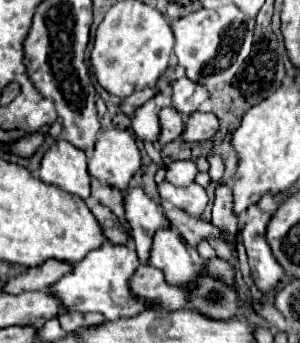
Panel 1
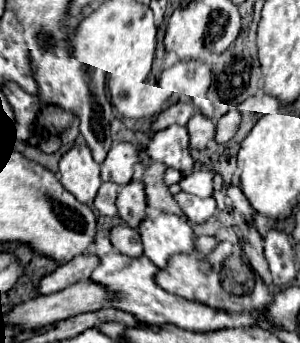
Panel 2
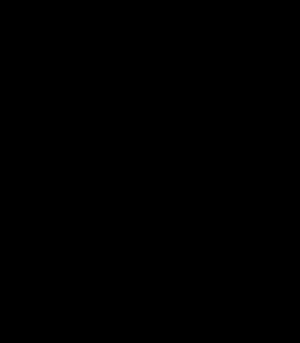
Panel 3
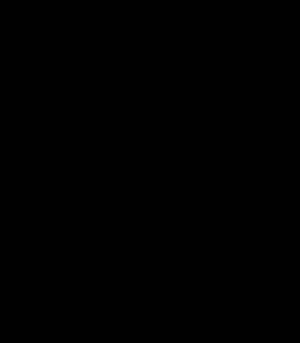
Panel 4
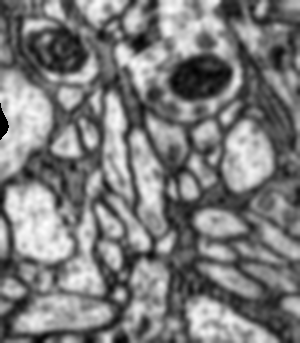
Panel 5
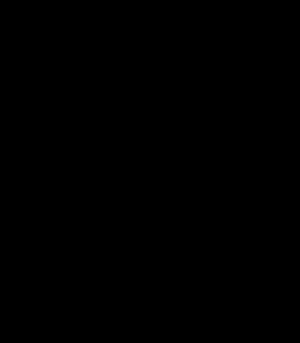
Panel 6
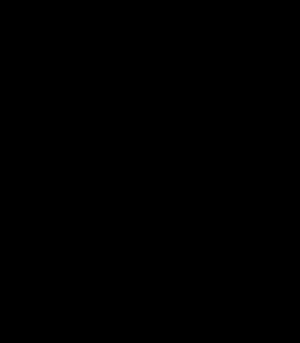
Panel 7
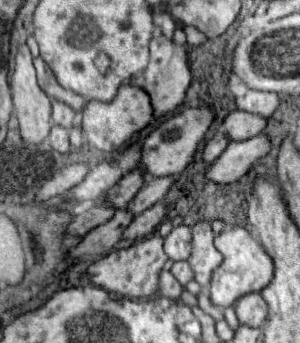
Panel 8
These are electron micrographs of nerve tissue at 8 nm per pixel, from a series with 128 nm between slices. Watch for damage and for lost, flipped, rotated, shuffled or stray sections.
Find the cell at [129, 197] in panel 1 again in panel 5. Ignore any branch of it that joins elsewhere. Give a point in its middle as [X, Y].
[170, 140]

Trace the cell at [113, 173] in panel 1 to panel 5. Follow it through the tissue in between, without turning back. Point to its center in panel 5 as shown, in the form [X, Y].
[205, 134]

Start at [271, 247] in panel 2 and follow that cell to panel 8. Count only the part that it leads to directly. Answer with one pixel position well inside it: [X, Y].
[253, 312]

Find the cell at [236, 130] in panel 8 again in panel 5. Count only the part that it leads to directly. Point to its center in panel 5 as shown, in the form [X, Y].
[64, 143]

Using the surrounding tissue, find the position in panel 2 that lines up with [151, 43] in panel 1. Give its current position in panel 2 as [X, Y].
[142, 35]

